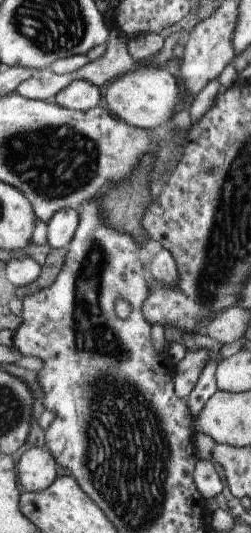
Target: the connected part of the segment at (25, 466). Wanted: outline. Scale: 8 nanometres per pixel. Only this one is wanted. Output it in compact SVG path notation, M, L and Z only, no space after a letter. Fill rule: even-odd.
M31 447L17 461L16 481L21 491L40 492L49 487L55 475L56 461L42 447Z

